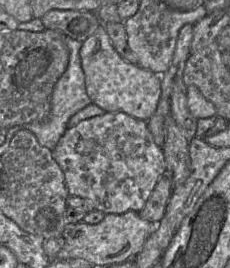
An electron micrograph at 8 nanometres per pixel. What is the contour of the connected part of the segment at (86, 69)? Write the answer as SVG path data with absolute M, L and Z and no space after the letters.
M104 24L82 42L80 59L92 103L107 113L125 113L143 121L154 115L161 98L161 76L125 61L114 49Z

